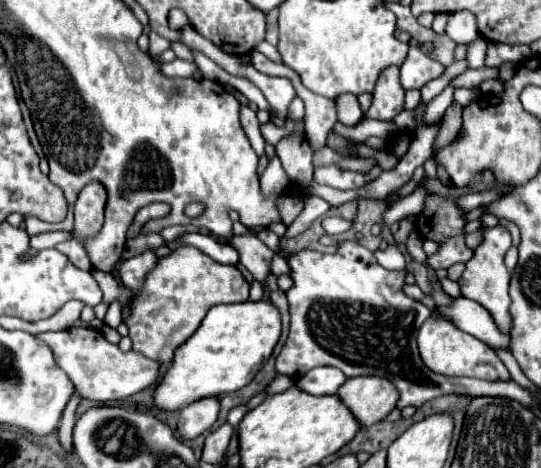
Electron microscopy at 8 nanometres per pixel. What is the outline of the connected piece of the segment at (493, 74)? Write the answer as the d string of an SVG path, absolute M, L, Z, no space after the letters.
M482 68L482 70L466 70L464 74L450 80L454 88L476 88L488 78L498 78L498 68Z

